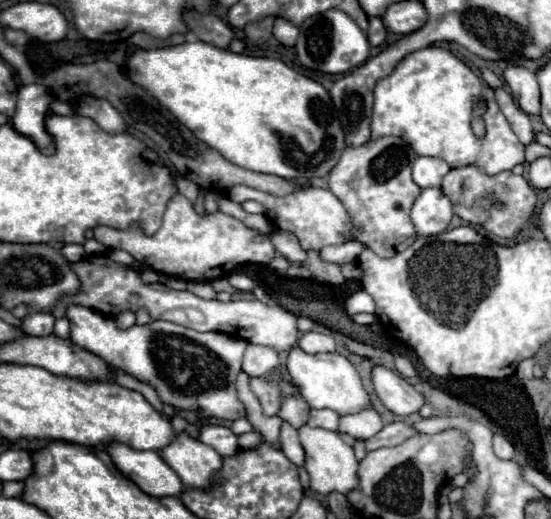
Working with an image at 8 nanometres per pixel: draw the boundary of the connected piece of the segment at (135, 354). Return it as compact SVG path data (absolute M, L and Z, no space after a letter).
M78 304L66 306L66 318L70 320L70 340L74 344L102 356L108 364L112 364L112 368L128 372L150 384L164 404L198 408L202 416L222 420L238 420L246 414L234 388L236 374L242 368L244 350L248 346L246 340L220 332L202 334L164 320L156 320L146 326L134 324L128 330L118 330L112 318Z

